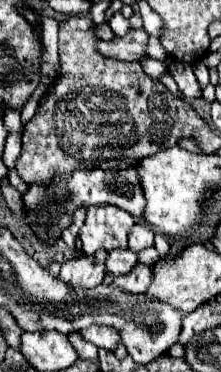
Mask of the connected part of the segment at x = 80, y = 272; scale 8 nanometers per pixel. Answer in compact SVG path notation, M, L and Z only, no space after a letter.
M96 253L94 257L78 257L72 261L62 263L60 269L60 281L64 281L72 289L94 289L104 279L104 259L106 253Z

